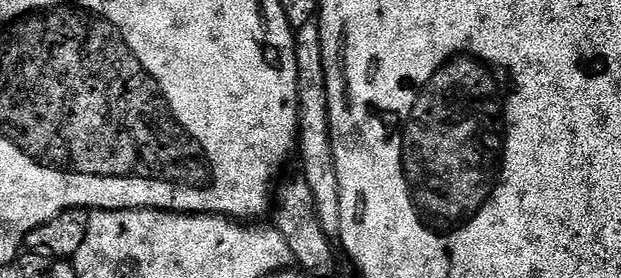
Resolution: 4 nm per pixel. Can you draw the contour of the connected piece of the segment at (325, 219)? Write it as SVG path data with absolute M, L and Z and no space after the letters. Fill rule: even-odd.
M313 22L295 29L296 57L298 58L298 86L300 87L300 138L298 160L302 175L314 194L314 206L318 206L318 220L326 234L336 238L342 226L342 193L338 191L338 166L334 162L332 127L330 126L330 102L327 90L327 68L323 61L322 34L319 23Z

